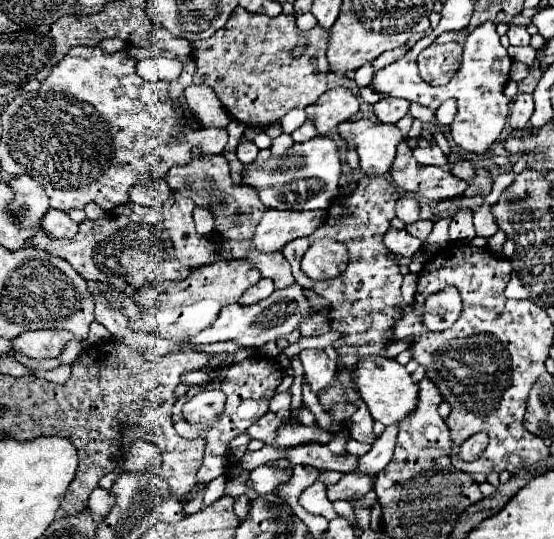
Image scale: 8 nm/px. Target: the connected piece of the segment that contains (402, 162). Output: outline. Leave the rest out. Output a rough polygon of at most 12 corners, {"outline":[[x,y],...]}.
{"outline":[[406,141],[390,177],[396,187],[426,199],[464,195],[466,181],[440,167],[418,165]]}

